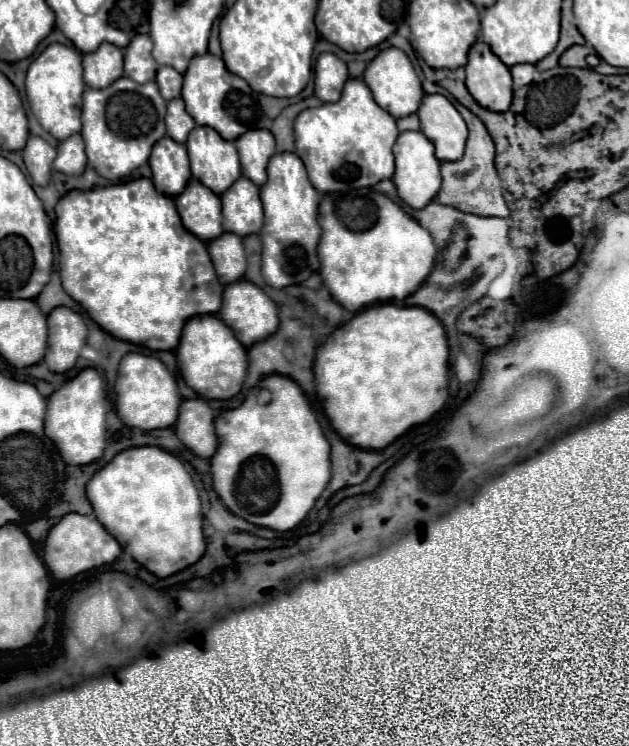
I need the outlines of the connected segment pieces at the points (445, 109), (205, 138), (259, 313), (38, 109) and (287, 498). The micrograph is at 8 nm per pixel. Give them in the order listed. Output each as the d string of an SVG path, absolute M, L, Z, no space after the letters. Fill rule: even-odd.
M426 94L418 108L420 128L436 148L436 158L458 160L464 154L468 128L460 112L442 94Z
M196 126L186 140L192 176L212 192L222 194L236 182L240 174L240 160L234 142L224 140L208 126Z
M238 280L236 284L226 284L224 286L224 296L222 296L222 310L220 318L234 330L236 338L248 348L258 340L268 338L270 334L276 332L278 328L278 312L276 304L252 282L248 280Z
M64 44L46 46L46 50L30 64L24 84L30 110L46 132L50 132L56 140L64 140L80 132L82 92L86 84L82 80L82 54L76 48Z
M270 374L260 380L256 388L252 388L246 400L232 410L224 410L216 416L216 436L218 450L210 460L212 482L216 494L228 506L228 510L252 524L266 526L278 532L292 530L298 526L322 490L330 480L330 444L322 434L322 428L304 396L300 386L280 374ZM266 388L272 392L272 400L268 404L256 404L256 390Z

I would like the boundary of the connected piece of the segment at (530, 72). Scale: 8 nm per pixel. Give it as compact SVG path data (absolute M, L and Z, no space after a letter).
M516 64L516 66L512 66L510 72L512 72L512 78L514 78L514 88L530 84L532 76L534 76L534 70L536 70L534 64Z

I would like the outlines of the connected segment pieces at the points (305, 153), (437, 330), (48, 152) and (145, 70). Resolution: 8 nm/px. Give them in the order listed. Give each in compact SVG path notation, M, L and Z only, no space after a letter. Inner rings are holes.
M350 78L344 84L342 98L338 102L322 104L318 108L308 108L302 114L298 114L294 122L294 134L296 134L296 154L304 160L312 186L322 194L342 192L348 188L370 188L380 180L392 178L394 174L392 144L396 142L396 136L400 132L396 128L396 120L388 116L388 112L384 112L372 100L372 92L368 92L368 86L364 84L362 78Z
M368 306L318 348L314 378L316 394L334 430L352 446L380 450L444 406L448 398L446 332L426 308Z
M32 134L26 146L22 148L22 158L34 184L46 186L50 170L52 170L52 160L56 158L56 148L50 146L44 138Z
M136 36L128 48L124 48L124 76L136 82L148 82L156 76L156 60L152 58L152 40L148 36Z

